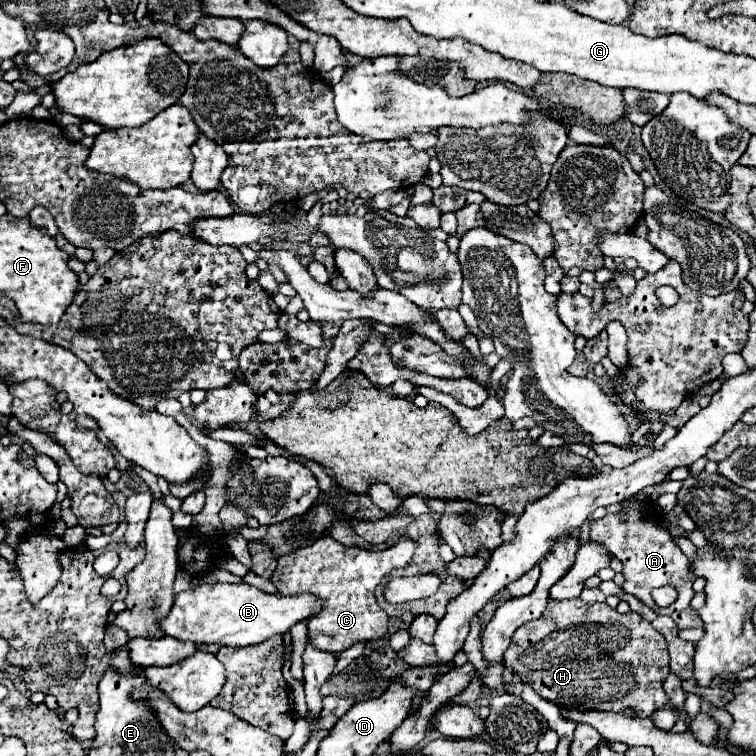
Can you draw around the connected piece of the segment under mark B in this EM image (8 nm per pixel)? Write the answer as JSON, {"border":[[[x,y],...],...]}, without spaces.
{"border":[[[199,584],[193,590],[179,592],[175,604],[161,628],[167,636],[177,640],[189,640],[195,644],[219,644],[219,646],[251,646],[261,644],[273,636],[283,636],[293,624],[309,620],[319,612],[321,600],[311,594],[275,596],[249,584]]]}

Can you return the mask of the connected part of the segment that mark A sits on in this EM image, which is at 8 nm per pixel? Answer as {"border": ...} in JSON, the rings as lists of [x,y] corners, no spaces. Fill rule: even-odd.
{"border":[[[629,502],[621,512],[617,514],[607,514],[601,520],[595,520],[591,524],[591,540],[607,546],[607,550],[621,560],[623,564],[623,576],[625,584],[623,590],[637,600],[641,600],[645,606],[649,606],[653,612],[665,614],[675,620],[675,624],[683,628],[701,628],[703,622],[699,620],[699,614],[689,606],[691,598],[695,596],[693,592],[693,582],[695,576],[691,572],[691,562],[689,558],[679,550],[679,546],[673,542],[671,534],[665,532],[661,526],[661,514],[645,502]],[[665,584],[673,584],[679,592],[679,598],[673,606],[669,608],[659,608],[655,606],[651,598],[653,588],[661,588]]]}

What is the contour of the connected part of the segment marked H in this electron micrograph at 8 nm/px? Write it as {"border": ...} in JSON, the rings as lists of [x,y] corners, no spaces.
{"border":[[[581,598],[561,602],[549,600],[539,620],[521,626],[513,634],[513,642],[507,648],[503,662],[537,694],[555,702],[557,706],[605,712],[623,712],[631,708],[637,716],[651,716],[663,706],[677,710],[669,704],[669,698],[663,690],[663,680],[669,674],[669,652],[663,634],[639,614],[619,614],[607,604],[587,604]]]}

